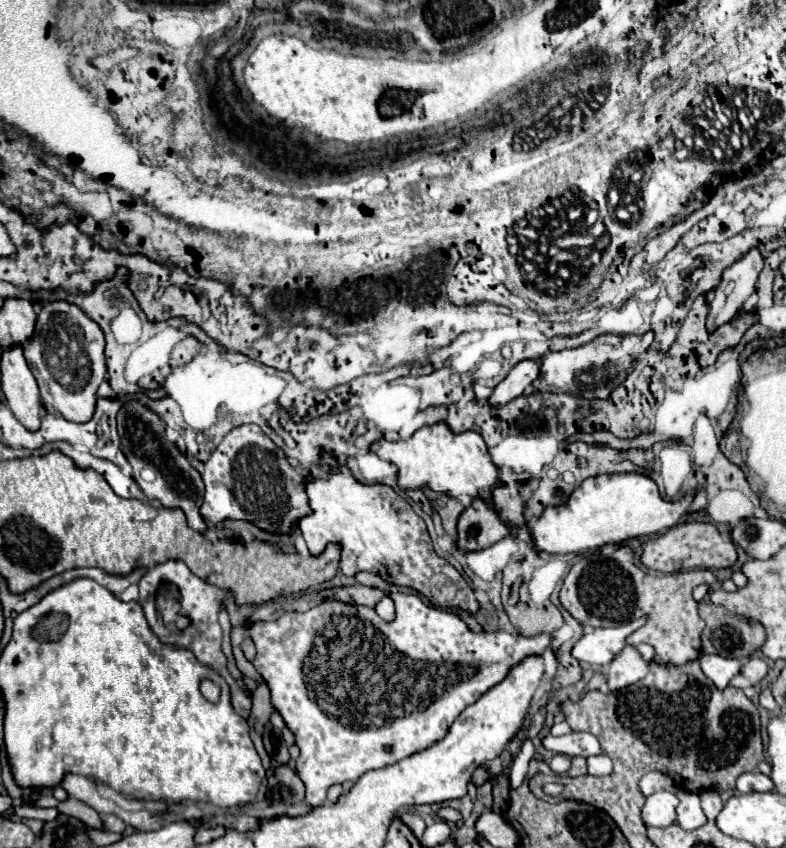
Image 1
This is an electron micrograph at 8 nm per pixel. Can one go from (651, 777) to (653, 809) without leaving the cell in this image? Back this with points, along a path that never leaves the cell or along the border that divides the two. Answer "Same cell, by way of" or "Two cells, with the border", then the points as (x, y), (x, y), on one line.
Two cells, with the border (646, 797), (651, 796), (653, 793), (661, 791), (677, 793)

